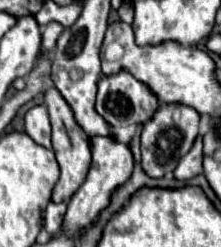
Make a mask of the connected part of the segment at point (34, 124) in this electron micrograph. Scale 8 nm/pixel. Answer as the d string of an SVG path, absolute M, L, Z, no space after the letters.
M45 104L33 106L25 114L25 132L41 146L51 148L51 124Z

